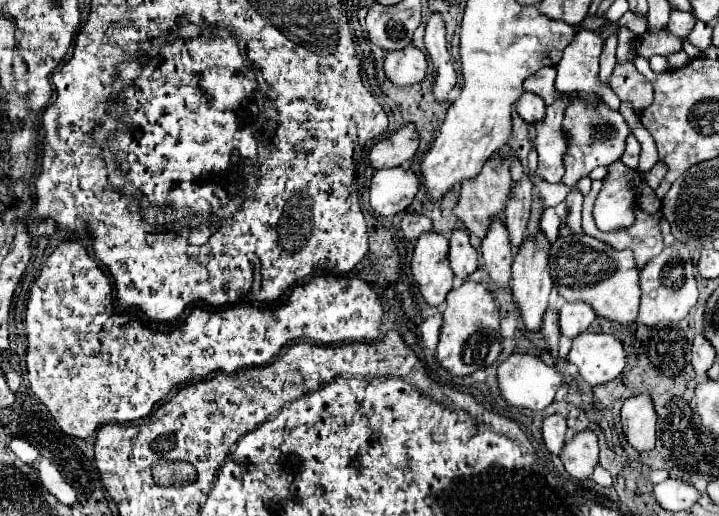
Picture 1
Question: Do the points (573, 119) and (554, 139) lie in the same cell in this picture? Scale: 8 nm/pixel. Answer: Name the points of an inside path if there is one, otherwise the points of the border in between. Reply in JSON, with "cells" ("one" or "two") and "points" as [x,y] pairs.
{"cells":"two","points":[[561,181],[565,172],[564,154],[567,152],[567,137],[563,133],[563,115],[568,105],[565,97]]}

